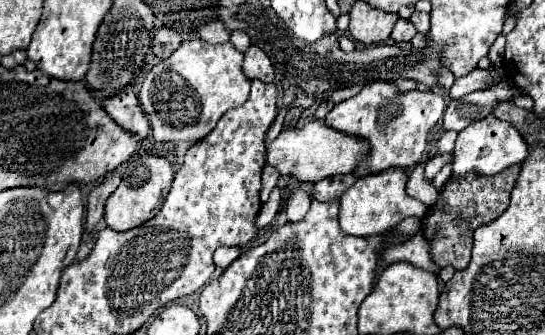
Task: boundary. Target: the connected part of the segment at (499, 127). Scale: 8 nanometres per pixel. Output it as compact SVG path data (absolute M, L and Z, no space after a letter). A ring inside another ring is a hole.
M487 115L487 119L471 123L457 135L455 149L453 149L453 177L463 177L469 173L479 175L497 175L499 171L521 163L527 157L527 143L523 143L519 131L511 127L511 123L499 121L495 115Z

